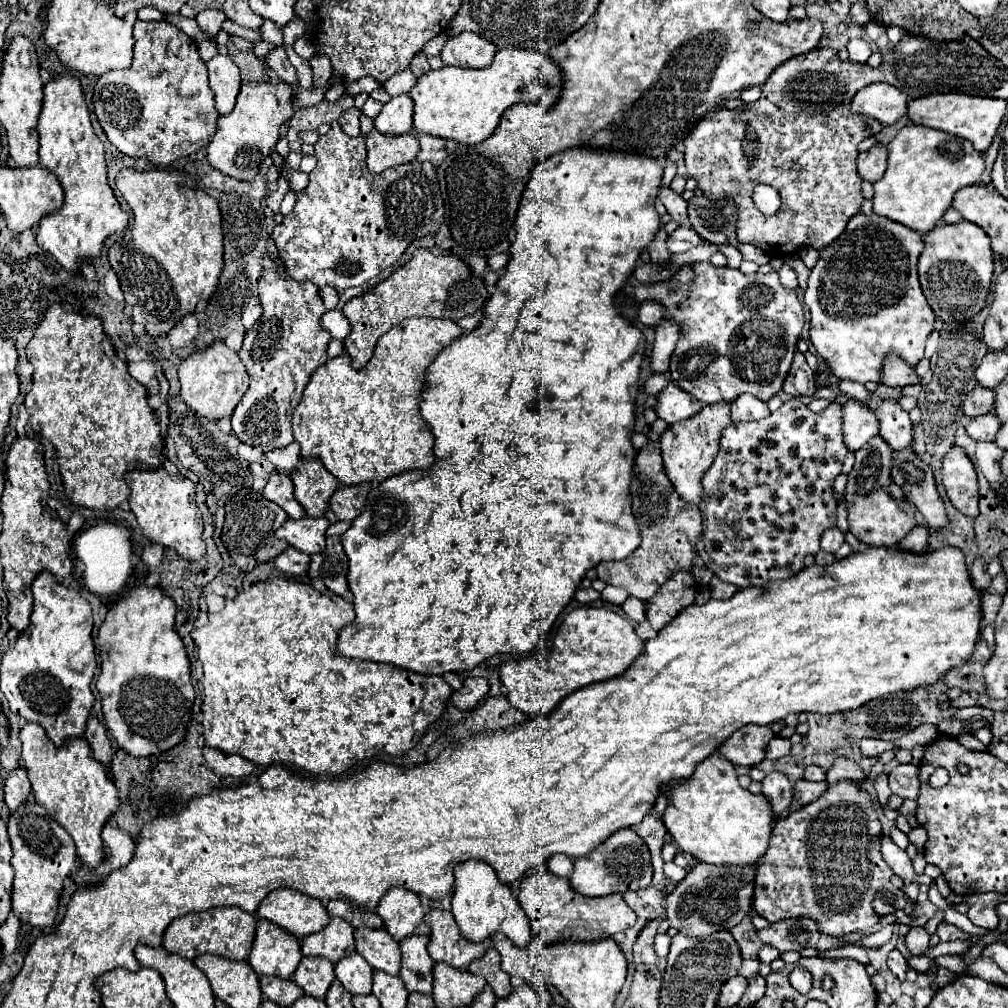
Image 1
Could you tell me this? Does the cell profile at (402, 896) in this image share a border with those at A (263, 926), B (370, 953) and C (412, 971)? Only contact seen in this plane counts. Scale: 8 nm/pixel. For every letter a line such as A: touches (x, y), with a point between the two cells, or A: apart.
A: apart
B: touches (390, 935)
C: touches (414, 934)

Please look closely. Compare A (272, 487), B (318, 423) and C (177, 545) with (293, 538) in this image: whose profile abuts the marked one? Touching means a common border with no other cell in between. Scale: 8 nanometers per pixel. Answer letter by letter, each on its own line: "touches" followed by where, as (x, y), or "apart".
A: touches (296, 519)
B: apart
C: apart

